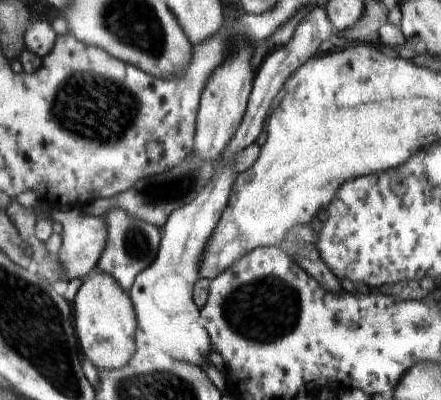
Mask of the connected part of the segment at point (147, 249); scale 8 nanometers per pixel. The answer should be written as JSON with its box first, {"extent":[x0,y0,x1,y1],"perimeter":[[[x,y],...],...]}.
{"extent":[96,207,162,291],"perimeter":[[[121,207],[109,209],[102,215],[102,219],[106,221],[108,239],[96,269],[112,275],[128,291],[136,283],[137,276],[149,268],[160,254],[162,230],[150,222],[140,221]]]}

